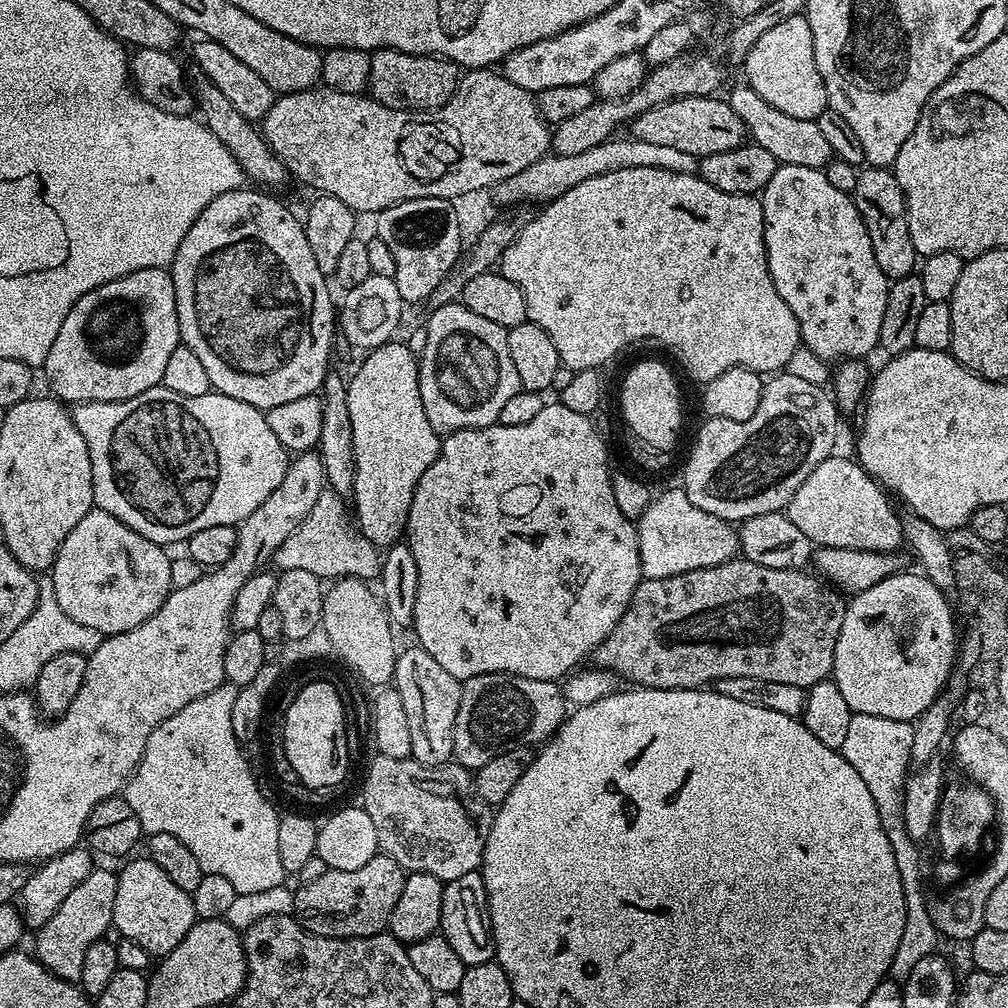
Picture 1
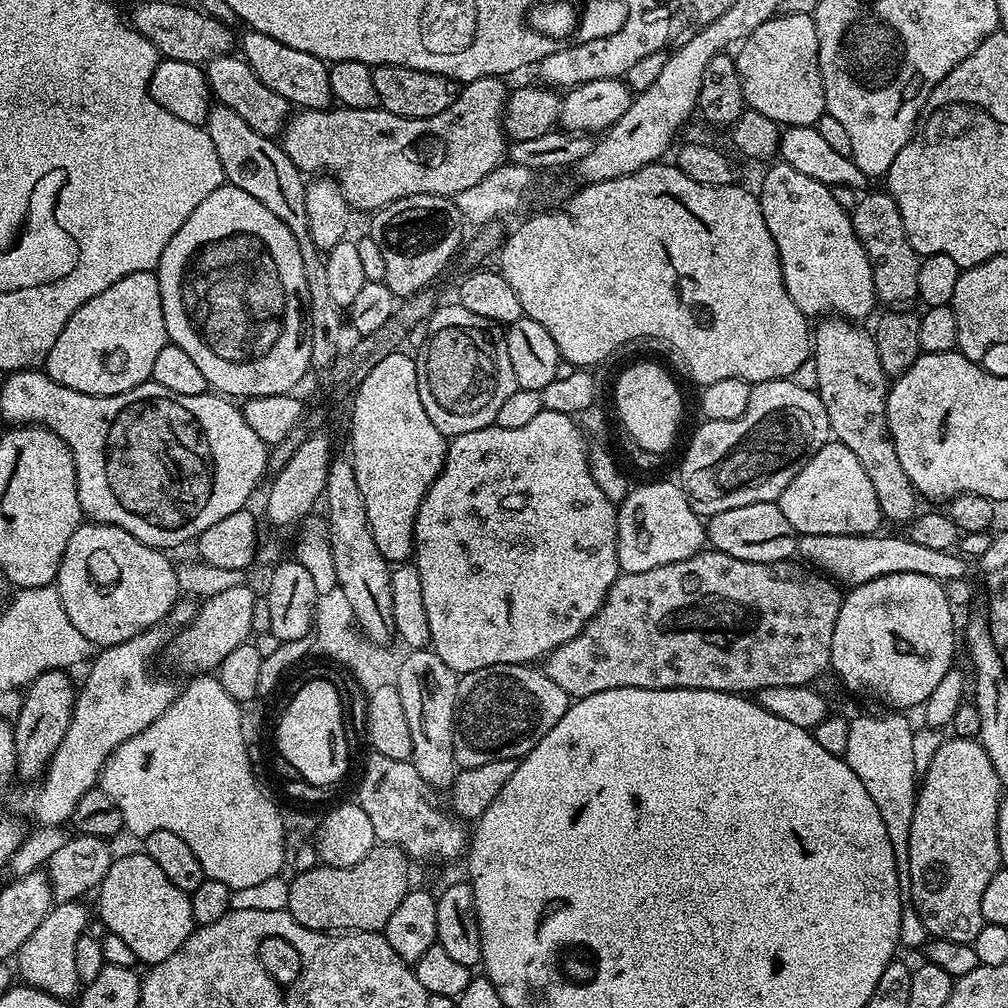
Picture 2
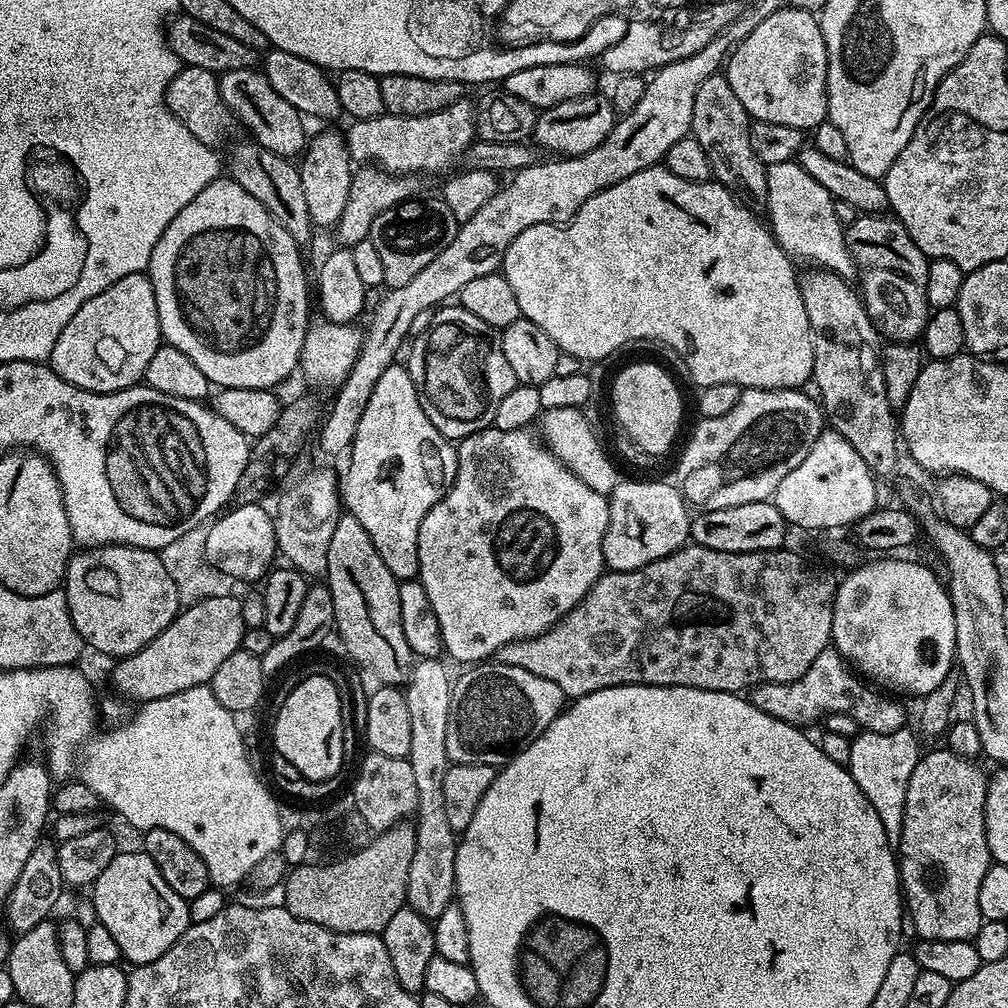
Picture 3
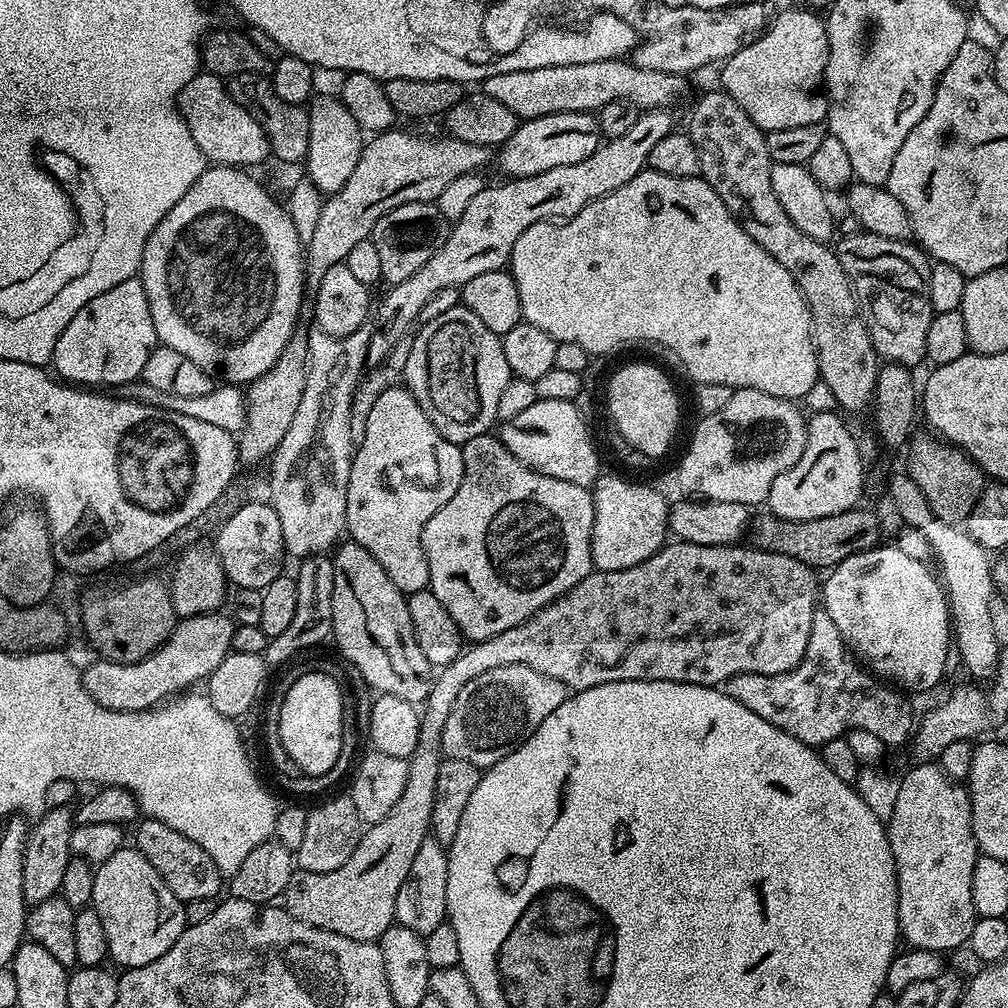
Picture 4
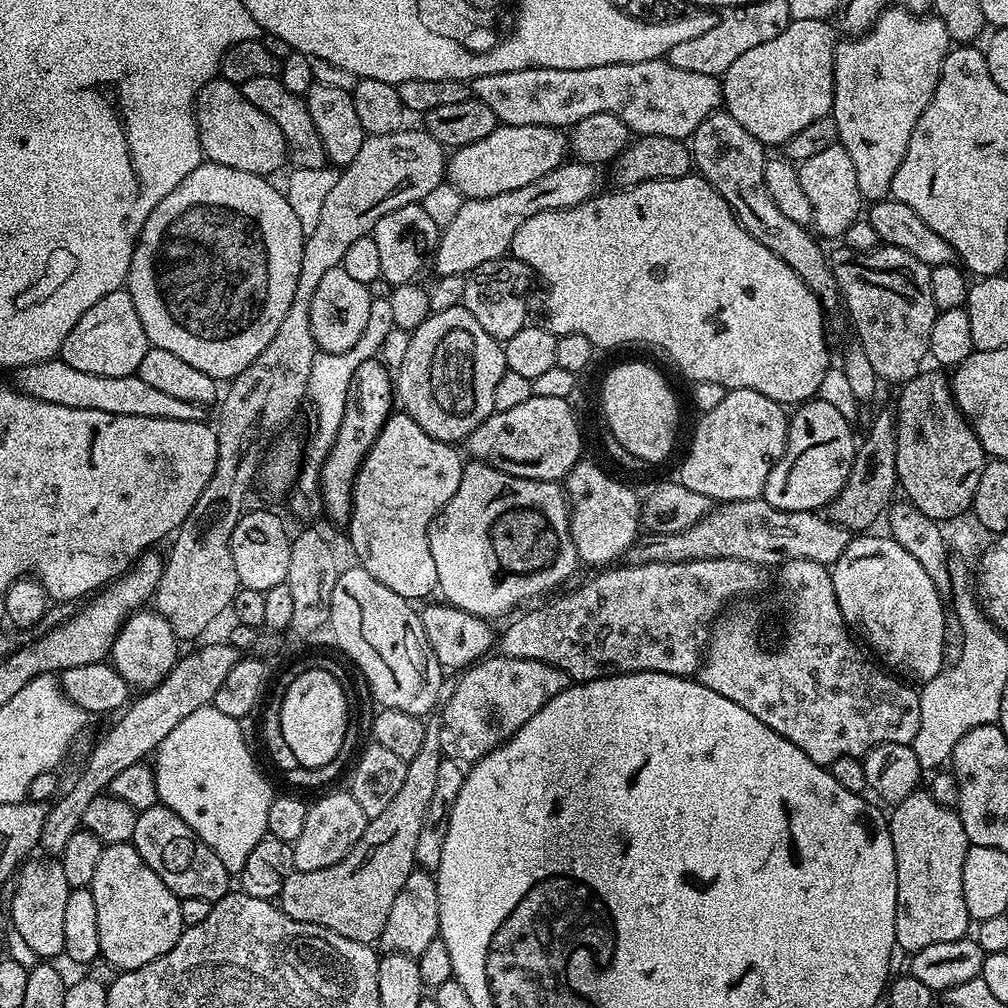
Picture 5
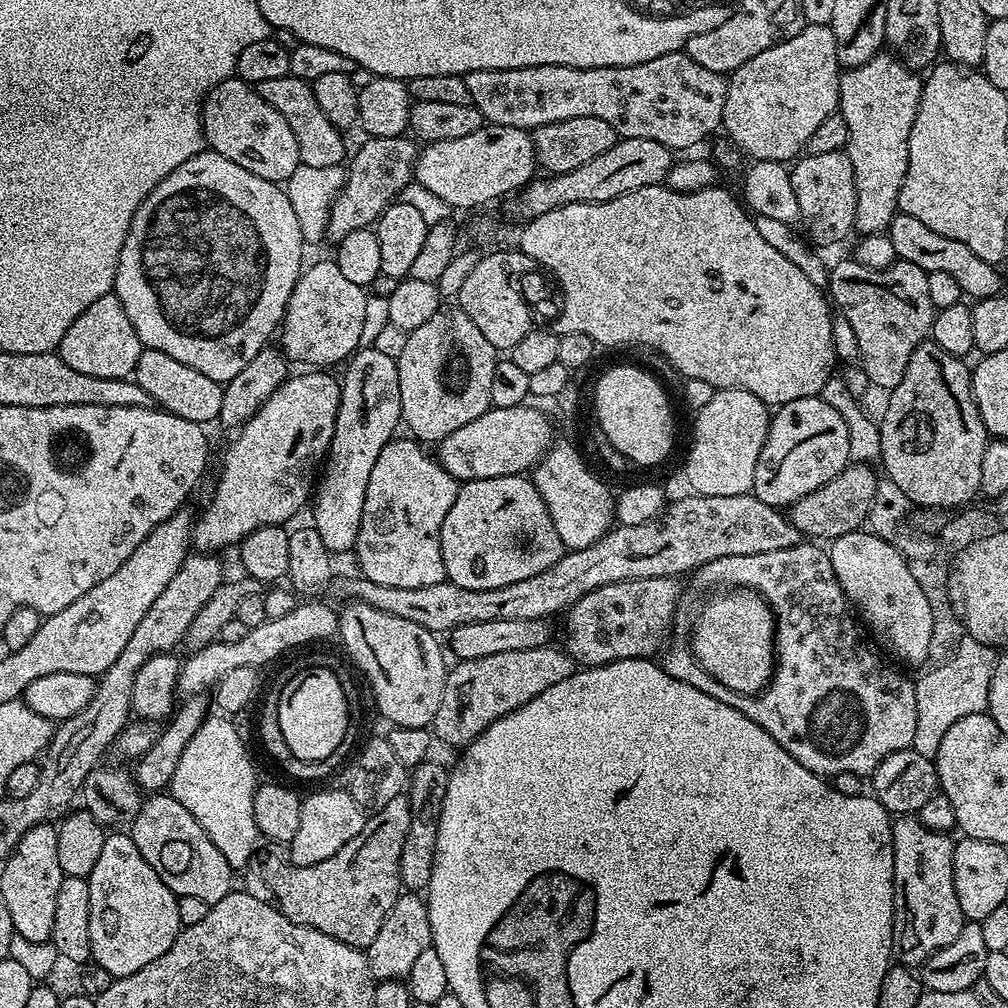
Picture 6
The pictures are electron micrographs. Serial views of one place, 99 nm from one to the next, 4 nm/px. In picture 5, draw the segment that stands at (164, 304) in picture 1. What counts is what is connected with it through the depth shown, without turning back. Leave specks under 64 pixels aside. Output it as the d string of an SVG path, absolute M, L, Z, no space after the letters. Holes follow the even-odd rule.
M119 288L94 302L94 306L90 306L90 310L78 318L78 326L74 326L74 330L66 334L66 342L62 342L59 359L86 374L122 378L136 375L149 347L146 330L142 330L142 318L138 318L138 310L134 310L134 298L130 298L124 288Z

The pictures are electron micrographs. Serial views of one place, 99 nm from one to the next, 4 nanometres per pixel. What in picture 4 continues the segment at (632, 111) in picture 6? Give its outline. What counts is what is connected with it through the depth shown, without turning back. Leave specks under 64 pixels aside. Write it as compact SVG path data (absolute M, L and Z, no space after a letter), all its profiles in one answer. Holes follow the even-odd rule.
M627 59L582 62L574 66L554 66L542 70L496 72L483 81L482 90L502 102L521 121L533 120L555 112L591 112L615 100L628 100L637 109L671 109L688 92L689 81L683 76L658 70L642 70Z

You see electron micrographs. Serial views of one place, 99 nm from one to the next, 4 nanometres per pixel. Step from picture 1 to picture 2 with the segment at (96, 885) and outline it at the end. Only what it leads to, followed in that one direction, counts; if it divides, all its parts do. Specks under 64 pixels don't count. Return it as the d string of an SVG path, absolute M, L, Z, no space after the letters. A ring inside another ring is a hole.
M66 900L57 903L42 918L38 930L22 942L22 946L14 957L14 968L25 985L37 988L59 1000L71 1001L81 991L78 966L74 963L74 950L78 938L85 935L88 924L88 908L80 900ZM16 963L16 964L15 964ZM20 971L20 972L19 972ZM73 995L73 996L72 996Z

